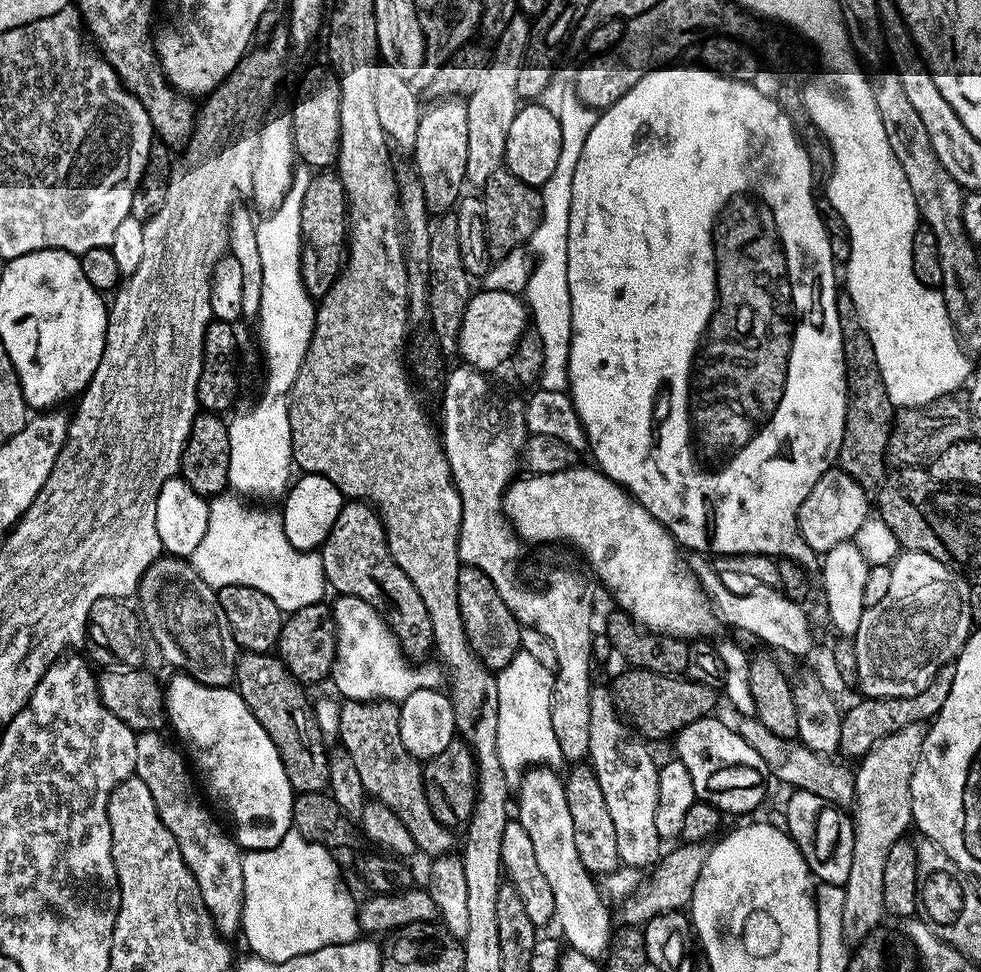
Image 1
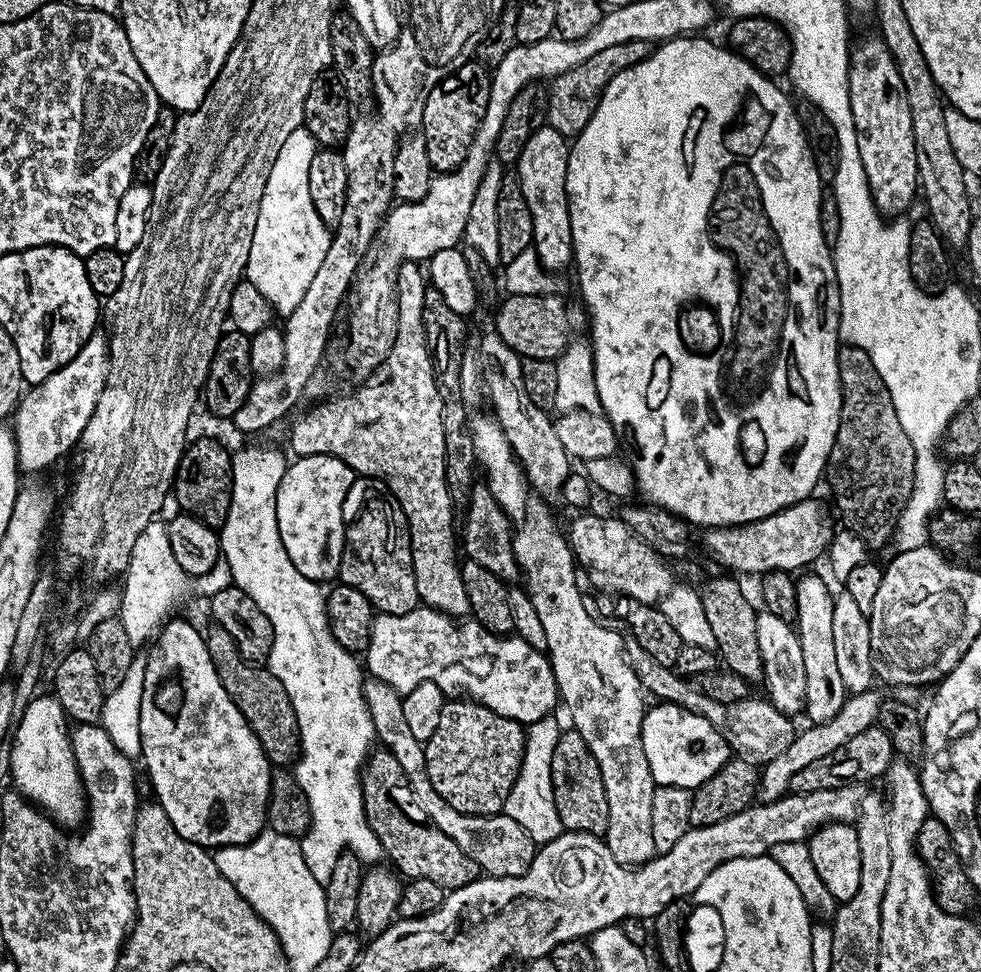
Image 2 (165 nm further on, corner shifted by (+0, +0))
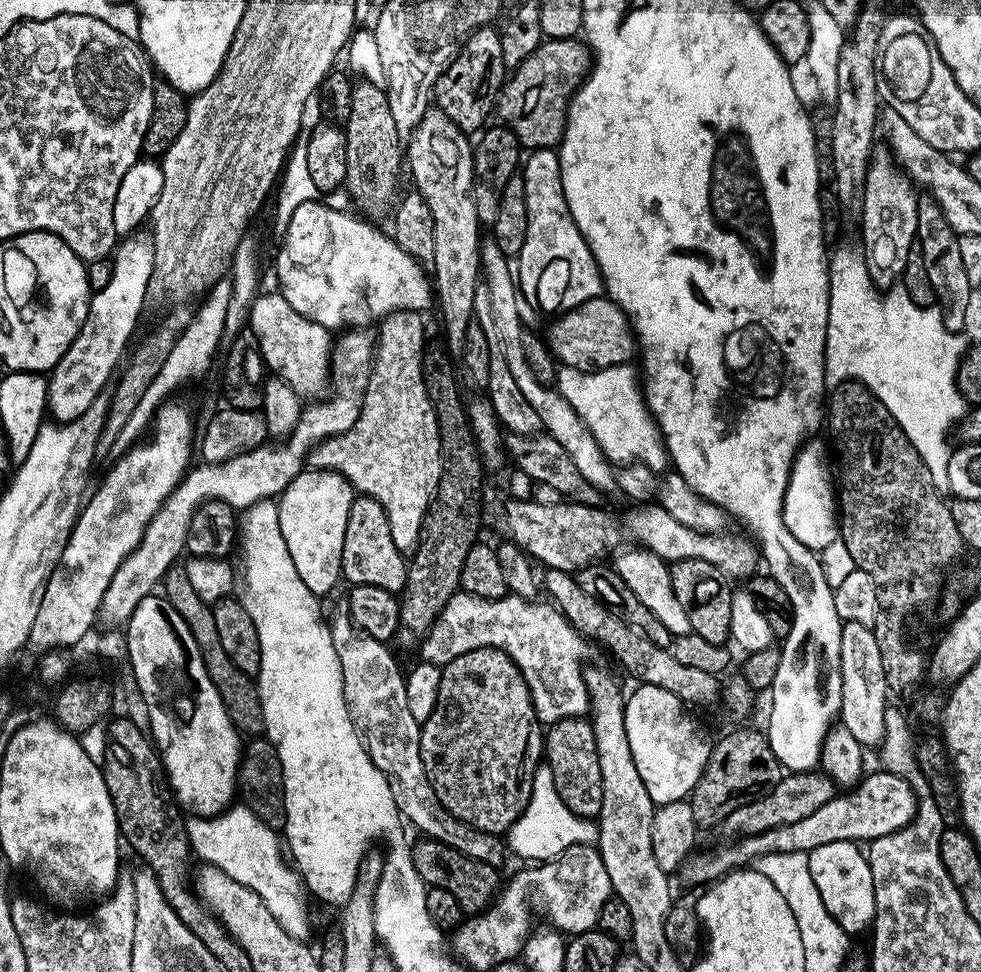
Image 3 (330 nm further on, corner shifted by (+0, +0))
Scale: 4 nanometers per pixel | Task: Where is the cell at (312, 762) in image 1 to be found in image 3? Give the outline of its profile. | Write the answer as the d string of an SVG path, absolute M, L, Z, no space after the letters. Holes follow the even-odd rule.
M174 566L162 581L162 595L174 606L174 610L181 615L191 640L197 643L202 654L202 662L206 666L206 674L210 674L210 682L214 682L214 690L222 698L230 718L236 723L237 729L249 737L256 738L264 732L264 719L262 718L262 702L253 677L247 676L230 658L226 650L222 650L222 642L218 639L218 626L214 626L212 608L204 600L198 598L190 578L186 578L186 570L182 566Z

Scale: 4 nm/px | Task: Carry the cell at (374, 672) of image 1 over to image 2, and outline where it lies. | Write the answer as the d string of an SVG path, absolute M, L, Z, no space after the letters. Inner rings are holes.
M421 606L401 616L377 615L372 622L366 655L367 671L401 694L414 690L414 686L429 680L446 694L463 694L475 700L477 704L484 704L490 710L525 726L538 720L549 719L555 713L552 711L555 710L556 704L558 708L560 692L556 688L551 659L517 634L498 636L494 632L487 632L471 618L457 622L445 612L435 612L427 606Z

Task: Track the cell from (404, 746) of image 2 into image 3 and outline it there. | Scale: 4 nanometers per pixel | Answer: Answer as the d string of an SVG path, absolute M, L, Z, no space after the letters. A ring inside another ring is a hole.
M341 614L336 616L333 620L330 620L330 631L332 634L332 642L334 644L334 654L338 654L338 662L342 666L342 690L344 691L344 697L346 698L346 706L348 707L348 717L352 720L352 725L356 727L356 732L360 736L360 739L364 741L365 748L368 749L370 758L374 762L376 768L381 768L384 771L384 775L387 776L390 782L390 790L394 794L394 802L396 803L396 809L400 812L401 817L409 825L413 824L418 831L424 832L423 834L427 839L437 840L447 847L452 847L454 850L460 851L462 854L469 856L472 859L477 859L478 862L488 863L490 866L499 869L501 863L504 860L504 852L506 853L506 844L503 839L497 833L494 832L480 832L476 828L471 828L468 824L464 824L458 818L454 818L454 814L450 814L446 810L446 806L442 806L442 802L438 802L438 794L434 794L434 786L430 786L430 778L424 772L424 763L422 762L422 750L420 749L420 730L422 727L421 721L414 718L414 714L410 714L410 706L406 702L406 676L400 668L396 665L396 660L392 657L392 652L388 649L387 643L370 638L370 634L366 634L362 629L356 627L352 622L352 617L347 614Z

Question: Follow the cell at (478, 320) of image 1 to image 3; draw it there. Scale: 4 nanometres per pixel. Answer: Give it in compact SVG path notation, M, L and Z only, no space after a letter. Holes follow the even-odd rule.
M601 294L595 296L590 300L590 302L584 302L582 306L578 306L574 310L557 315L553 320L556 321L554 321L553 324L549 326L548 332L546 331L546 343L553 356L556 357L557 361L559 361L563 367L576 368L580 372L597 372L603 368L609 368L610 366L618 366L619 364L629 363L629 361L633 359L631 356L634 354L637 355L638 341L636 339L635 332L632 331L632 323L628 321L628 315L626 315L626 313L624 313L623 310L619 308L613 300L608 299L607 295Z

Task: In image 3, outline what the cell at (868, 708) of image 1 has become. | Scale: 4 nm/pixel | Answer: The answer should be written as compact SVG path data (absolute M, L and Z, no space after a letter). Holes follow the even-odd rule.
M819 770L788 772L780 778L774 790L728 814L718 825L718 832L724 836L723 839L733 840L741 836L750 837L754 834L765 833L766 830L776 829L778 826L800 822L803 818L814 814L815 810L824 806L837 794L838 789L833 780Z

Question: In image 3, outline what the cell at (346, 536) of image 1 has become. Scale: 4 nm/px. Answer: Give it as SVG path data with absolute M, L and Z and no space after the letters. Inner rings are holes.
M357 495L350 506L346 522L345 541L342 542L341 570L349 585L382 586L393 594L403 593L408 583L406 556L400 553L397 537L392 535L386 510L373 496Z

